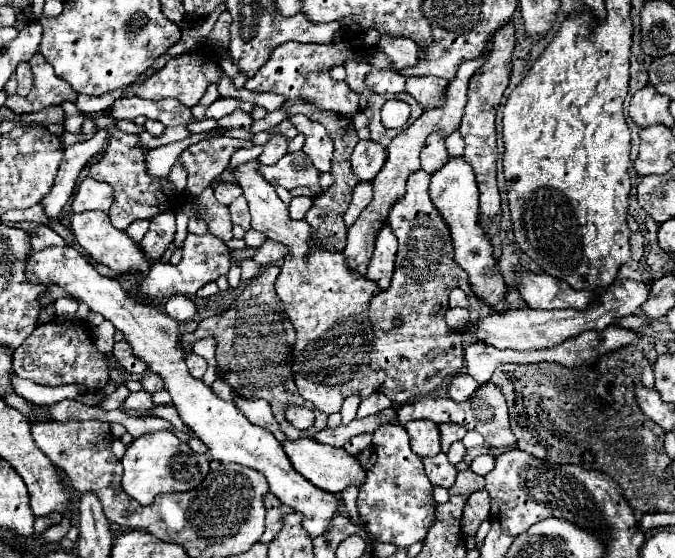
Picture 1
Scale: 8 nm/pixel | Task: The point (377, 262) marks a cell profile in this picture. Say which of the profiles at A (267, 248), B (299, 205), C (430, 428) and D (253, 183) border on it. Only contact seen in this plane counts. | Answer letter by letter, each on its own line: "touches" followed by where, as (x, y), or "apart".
A: apart
B: apart
C: apart
D: touches (372, 280)

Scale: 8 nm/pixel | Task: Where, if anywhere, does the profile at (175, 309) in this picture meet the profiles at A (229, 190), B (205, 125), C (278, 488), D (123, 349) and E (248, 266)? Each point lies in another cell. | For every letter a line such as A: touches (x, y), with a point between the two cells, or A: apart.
A: apart
B: apart
C: touches (170, 316)
D: apart
E: apart

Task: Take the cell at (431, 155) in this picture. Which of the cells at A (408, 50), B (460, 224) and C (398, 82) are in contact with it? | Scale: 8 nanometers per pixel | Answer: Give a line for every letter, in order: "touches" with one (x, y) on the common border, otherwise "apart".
A: apart
B: touches (440, 166)
C: apart

